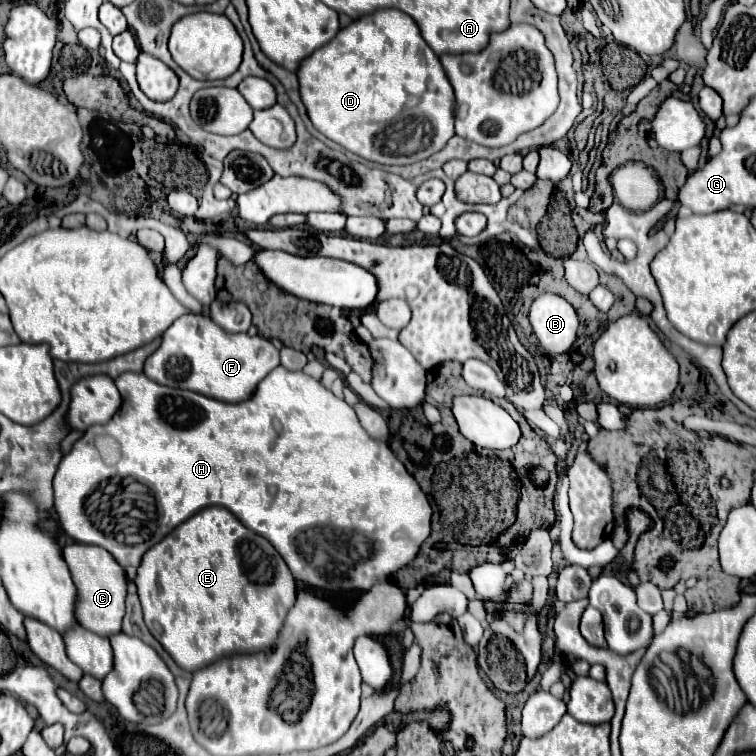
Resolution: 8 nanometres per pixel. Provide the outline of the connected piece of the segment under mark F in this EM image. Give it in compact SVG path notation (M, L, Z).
M184 315L162 333L162 343L146 359L144 373L160 385L196 391L226 403L240 403L250 399L262 377L278 365L280 351L268 339L228 333L206 315Z

